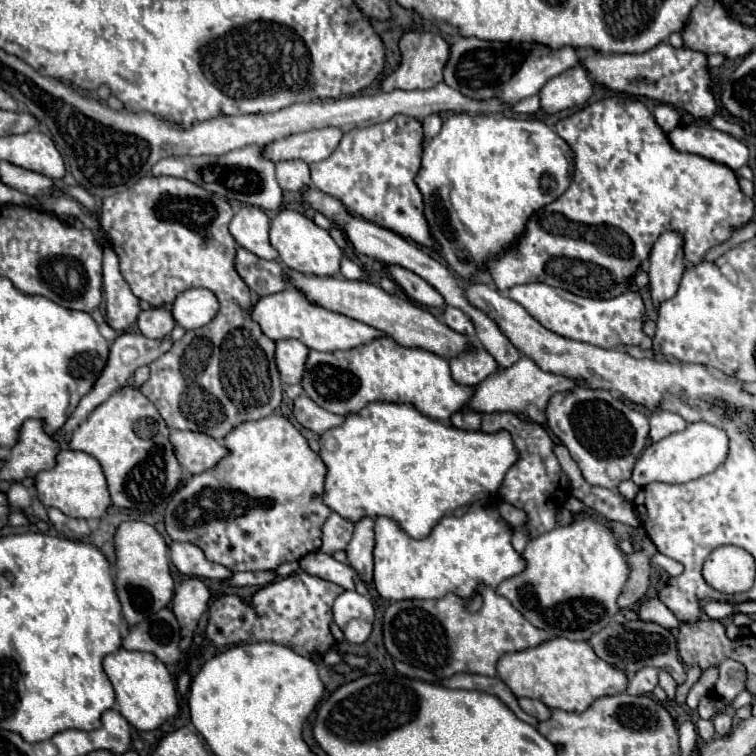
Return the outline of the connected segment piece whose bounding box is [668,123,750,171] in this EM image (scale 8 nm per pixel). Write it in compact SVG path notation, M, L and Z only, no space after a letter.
M678 125L668 133L668 139L678 151L696 153L700 157L722 163L734 171L746 165L750 159L750 151L740 139L722 133L710 125Z

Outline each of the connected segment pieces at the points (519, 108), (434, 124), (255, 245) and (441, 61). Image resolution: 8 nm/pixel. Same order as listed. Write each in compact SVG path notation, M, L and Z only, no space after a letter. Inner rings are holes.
M532 95L532 97L526 97L522 101L516 103L516 107L512 107L516 113L536 113L540 109L540 97L538 95Z
M428 115L424 121L422 121L422 125L424 125L424 143L426 141L430 141L438 131L440 131L440 125L442 125L442 121L440 121L440 117L438 115Z
M244 205L230 221L230 233L238 241L238 245L262 259L276 259L278 251L270 245L268 231L270 219L260 207Z
M408 31L402 39L400 39L400 51L402 51L402 63L400 67L390 73L384 83L382 83L382 91L394 91L394 89L430 89L436 83L442 81L442 67L448 61L450 55L450 47L448 43L434 33L416 33L416 31Z

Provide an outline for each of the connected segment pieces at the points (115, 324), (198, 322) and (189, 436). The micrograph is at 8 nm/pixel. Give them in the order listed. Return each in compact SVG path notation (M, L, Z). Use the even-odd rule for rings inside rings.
M110 245L104 247L104 295L106 295L106 323L114 331L128 331L140 313L138 297L130 291L124 281L118 255Z
M188 289L176 297L172 315L180 327L198 329L214 319L218 307L220 303L210 289Z
M172 431L170 441L174 445L178 463L192 475L212 469L230 451L210 435L192 431Z

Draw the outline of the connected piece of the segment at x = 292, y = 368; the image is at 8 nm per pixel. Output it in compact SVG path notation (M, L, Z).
M286 339L286 341L276 343L276 365L280 371L282 383L286 385L300 383L308 353L310 349L296 339Z

